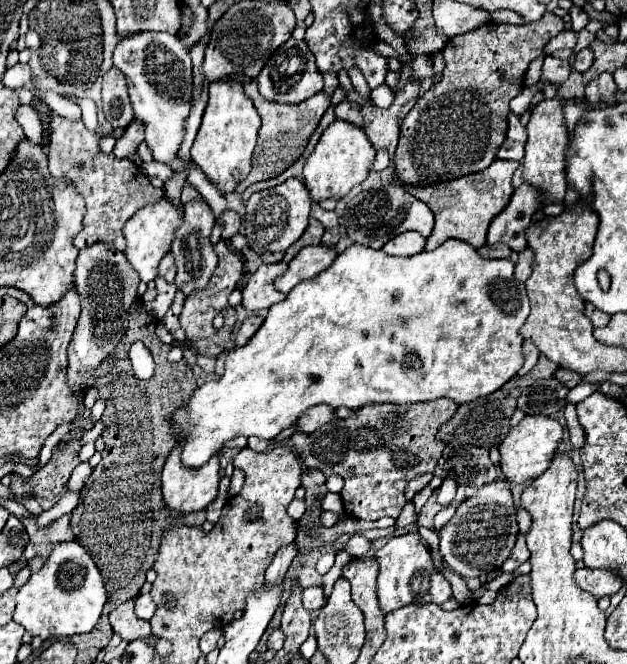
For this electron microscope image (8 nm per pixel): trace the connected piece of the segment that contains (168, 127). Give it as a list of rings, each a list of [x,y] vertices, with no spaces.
[[[146,31],[146,33],[132,33],[130,37],[122,37],[116,43],[112,59],[114,59],[114,67],[118,67],[126,77],[130,103],[134,109],[134,119],[138,119],[146,125],[146,143],[154,155],[154,159],[160,163],[174,161],[178,145],[182,143],[184,119],[188,117],[190,99],[192,99],[192,61],[190,61],[188,51],[182,47],[182,43],[176,35]]]

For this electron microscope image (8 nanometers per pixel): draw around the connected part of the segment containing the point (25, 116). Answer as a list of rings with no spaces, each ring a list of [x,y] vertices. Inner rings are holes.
[[[20,105],[16,109],[16,121],[22,125],[24,135],[30,141],[34,143],[42,141],[42,121],[40,121],[40,115],[30,105]]]

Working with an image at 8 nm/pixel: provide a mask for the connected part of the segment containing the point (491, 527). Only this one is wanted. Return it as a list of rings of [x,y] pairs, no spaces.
[[[492,481],[482,485],[472,497],[460,503],[454,517],[440,531],[440,551],[446,565],[462,577],[488,575],[500,569],[502,561],[510,555],[518,535],[516,509],[512,505],[512,493],[508,481]]]

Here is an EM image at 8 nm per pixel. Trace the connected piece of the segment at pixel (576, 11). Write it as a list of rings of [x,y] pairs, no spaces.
[[[572,7],[570,9],[570,17],[572,17],[572,31],[582,31],[584,27],[586,27],[586,23],[590,21],[590,17],[588,17],[588,13],[582,9],[582,7]]]

